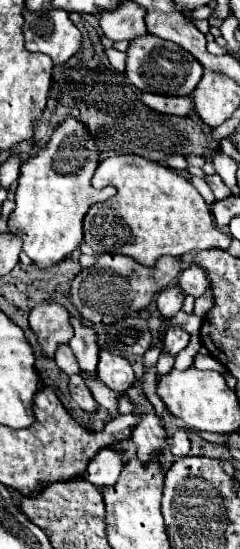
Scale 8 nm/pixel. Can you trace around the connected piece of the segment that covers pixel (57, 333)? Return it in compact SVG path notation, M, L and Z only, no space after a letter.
M55 302L35 306L29 314L29 328L35 332L37 342L47 358L53 358L57 346L67 344L73 338L69 312Z

